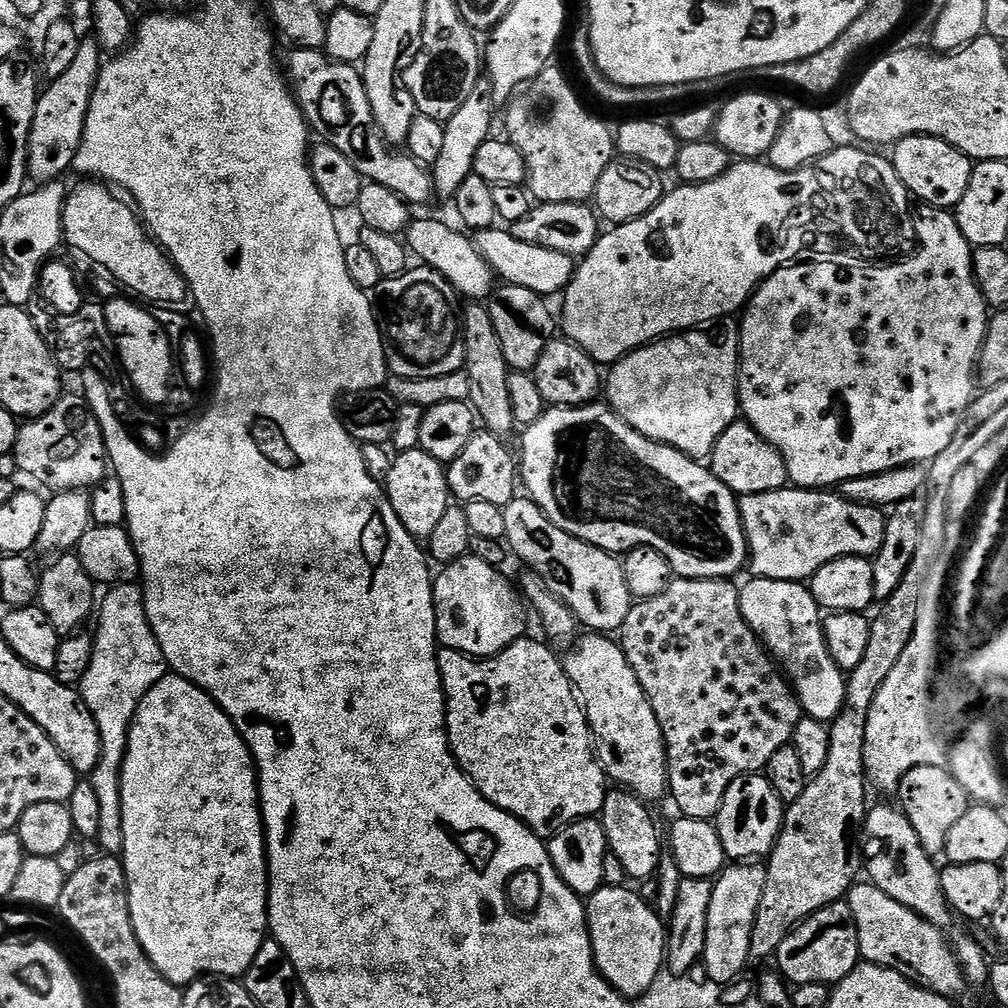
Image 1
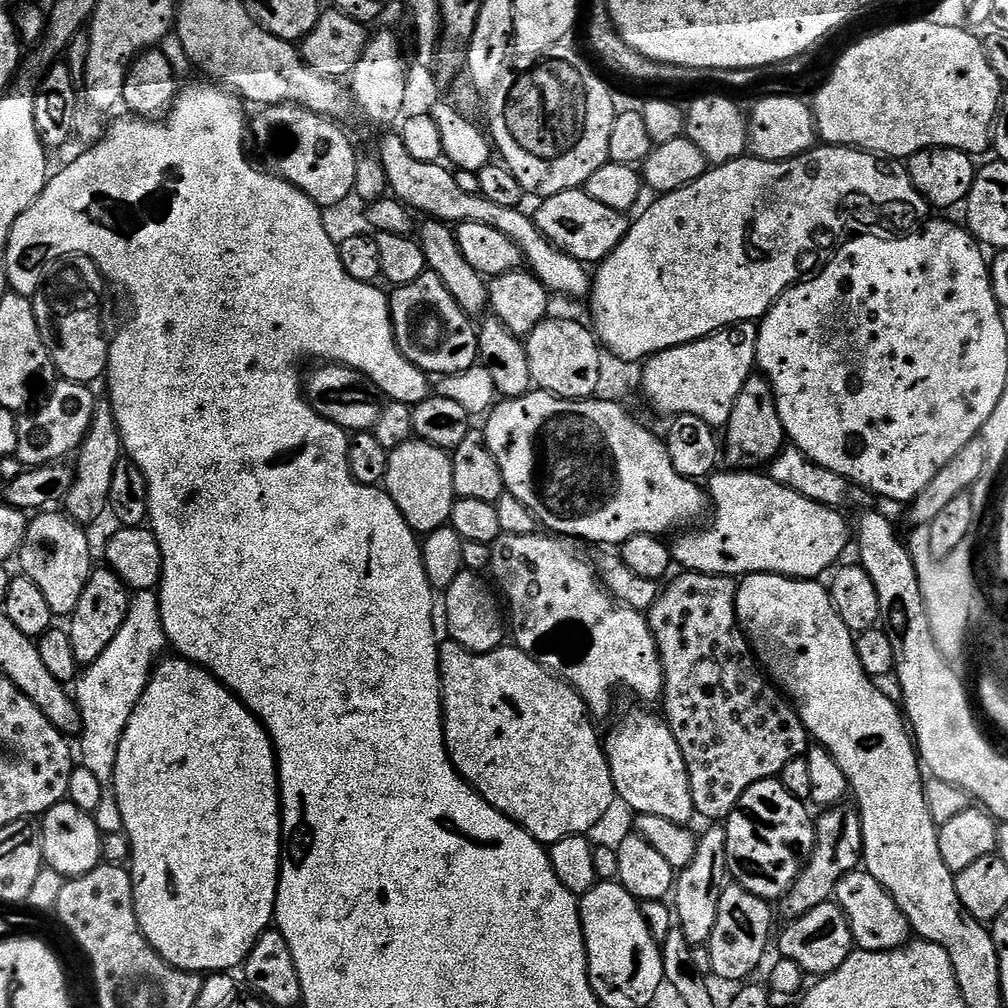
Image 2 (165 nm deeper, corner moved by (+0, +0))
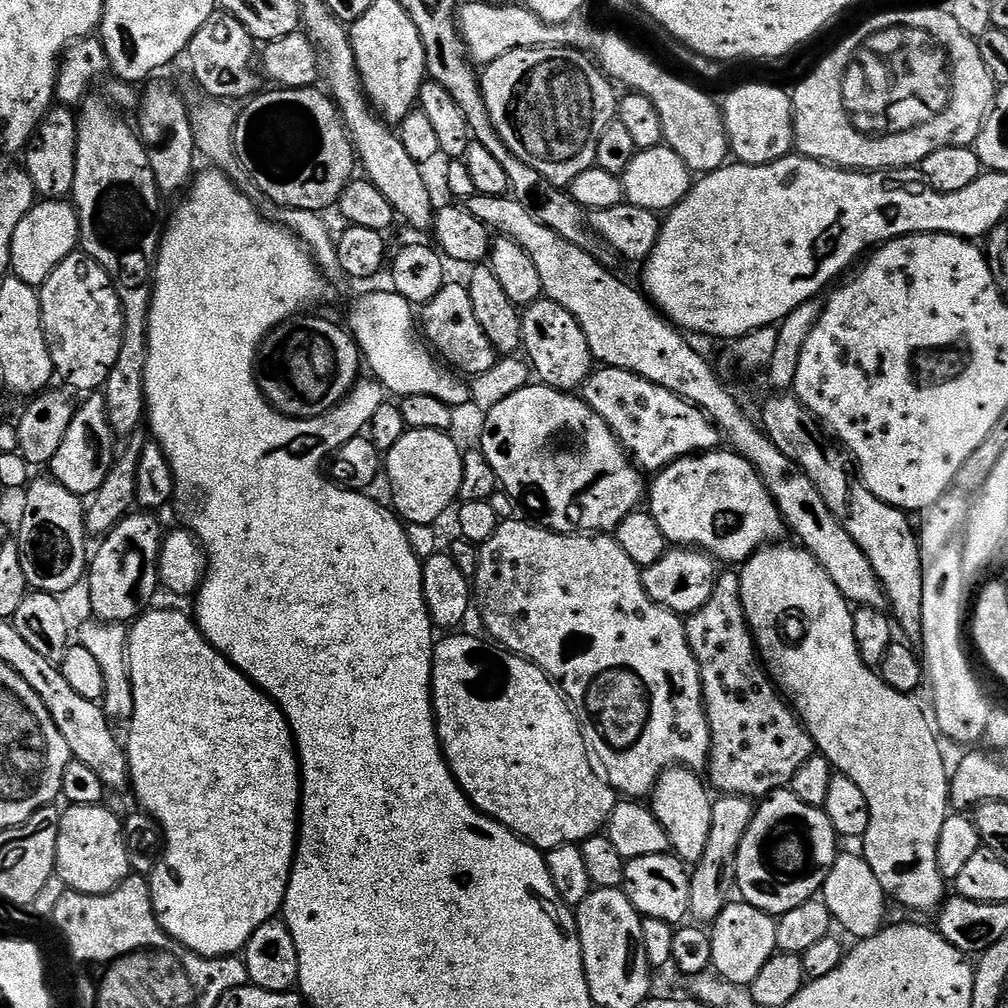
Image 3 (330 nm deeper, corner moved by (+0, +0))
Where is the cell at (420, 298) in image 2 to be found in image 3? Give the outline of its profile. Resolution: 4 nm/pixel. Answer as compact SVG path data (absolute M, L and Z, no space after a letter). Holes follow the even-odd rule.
M445 282L438 294L434 294L434 298L430 298L427 304L423 305L421 312L424 313L419 313L418 320L422 325L423 339L449 369L465 377L475 378L486 374L486 370L496 364L498 354L494 346L490 346L490 340L483 333L482 326L478 326L474 306L470 303L470 294L463 283Z

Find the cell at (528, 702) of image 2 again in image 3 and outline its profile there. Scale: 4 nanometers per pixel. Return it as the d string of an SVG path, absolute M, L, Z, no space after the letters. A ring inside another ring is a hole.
M460 634L445 635L448 636L445 640L437 639L432 649L432 710L436 718L436 733L440 735L440 751L444 753L448 769L460 783L462 791L468 795L468 800L479 812L494 818L513 834L541 850L557 848L563 844L579 844L581 840L597 835L607 825L610 814L618 802L618 793L594 767L594 760L584 742L580 723L576 721L576 713L565 700L563 692L549 680L548 675L537 664L531 664L523 656L501 650L491 643L483 644L476 636L456 635Z

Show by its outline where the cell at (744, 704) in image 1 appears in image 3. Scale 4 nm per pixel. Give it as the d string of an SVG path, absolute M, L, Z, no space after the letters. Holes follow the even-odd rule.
M724 571L717 575L706 606L684 620L686 638L702 678L712 740L706 780L717 788L717 793L726 796L767 798L791 785L798 766L813 756L814 745L812 735L772 683L757 653L740 601L739 571Z

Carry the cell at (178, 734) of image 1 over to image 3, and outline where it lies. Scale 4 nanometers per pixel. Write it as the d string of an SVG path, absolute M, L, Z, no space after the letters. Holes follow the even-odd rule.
M156 608L153 612L145 611L128 628L128 679L132 682L132 693L134 694L134 710L132 711L132 718L127 725L128 728L128 742L126 740L126 751L128 757L128 778L130 781L130 788L136 791L136 796L140 799L140 804L145 813L151 816L160 826L160 831L164 838L164 846L162 855L156 862L155 870L150 874L150 883L152 885L152 905L156 911L158 922L162 926L162 930L170 938L174 938L182 946L186 946L192 952L197 952L198 955L205 958L219 958L222 956L234 956L243 953L244 949L248 947L250 938L254 934L254 930L258 930L258 926L262 926L267 920L273 919L283 909L284 895L288 889L288 879L292 873L292 859L296 856L296 837L298 835L298 821L300 819L300 758L296 755L296 740L292 737L292 731L288 725L288 719L282 714L279 706L270 699L269 696L254 681L246 678L235 666L230 663L222 654L216 649L213 644L208 643L208 639L201 634L200 628L196 625L195 619L191 615L188 616L184 612L175 612L172 608Z

